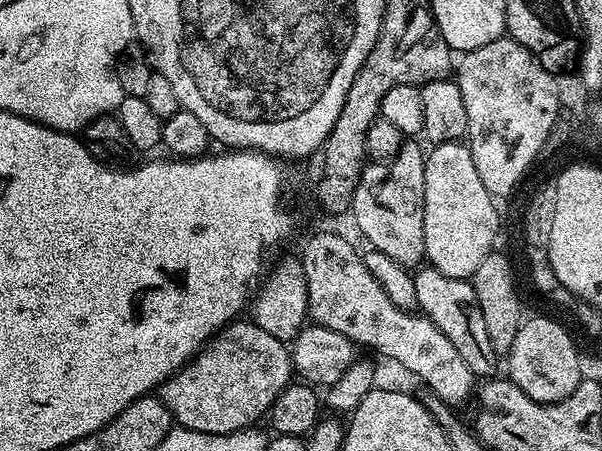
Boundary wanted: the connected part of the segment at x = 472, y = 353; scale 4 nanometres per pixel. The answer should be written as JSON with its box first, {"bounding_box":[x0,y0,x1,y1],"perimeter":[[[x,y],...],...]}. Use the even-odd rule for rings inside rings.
{"bounding_box":[413,264,500,376],"perimeter":[[[429,264],[415,269],[413,275],[418,310],[430,318],[432,324],[448,336],[448,340],[452,340],[456,352],[460,352],[464,364],[472,368],[475,376],[493,375],[497,371],[494,369],[500,366],[500,355],[492,348],[492,340],[488,340],[488,327],[484,325],[484,315],[480,313],[473,281],[444,276],[444,272]]]}

